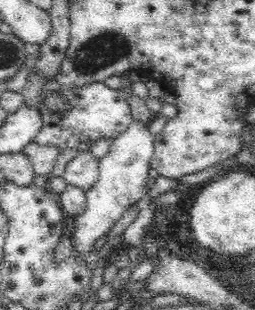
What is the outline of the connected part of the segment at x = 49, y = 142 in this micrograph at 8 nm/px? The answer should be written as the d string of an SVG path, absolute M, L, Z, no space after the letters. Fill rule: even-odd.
M54 80L47 81L35 107L40 112L42 127L33 141L42 146L56 146L59 152L64 149L76 149L78 152L90 150L95 141L102 138L113 140L133 122L125 92L109 89L103 82L76 88L63 87Z

